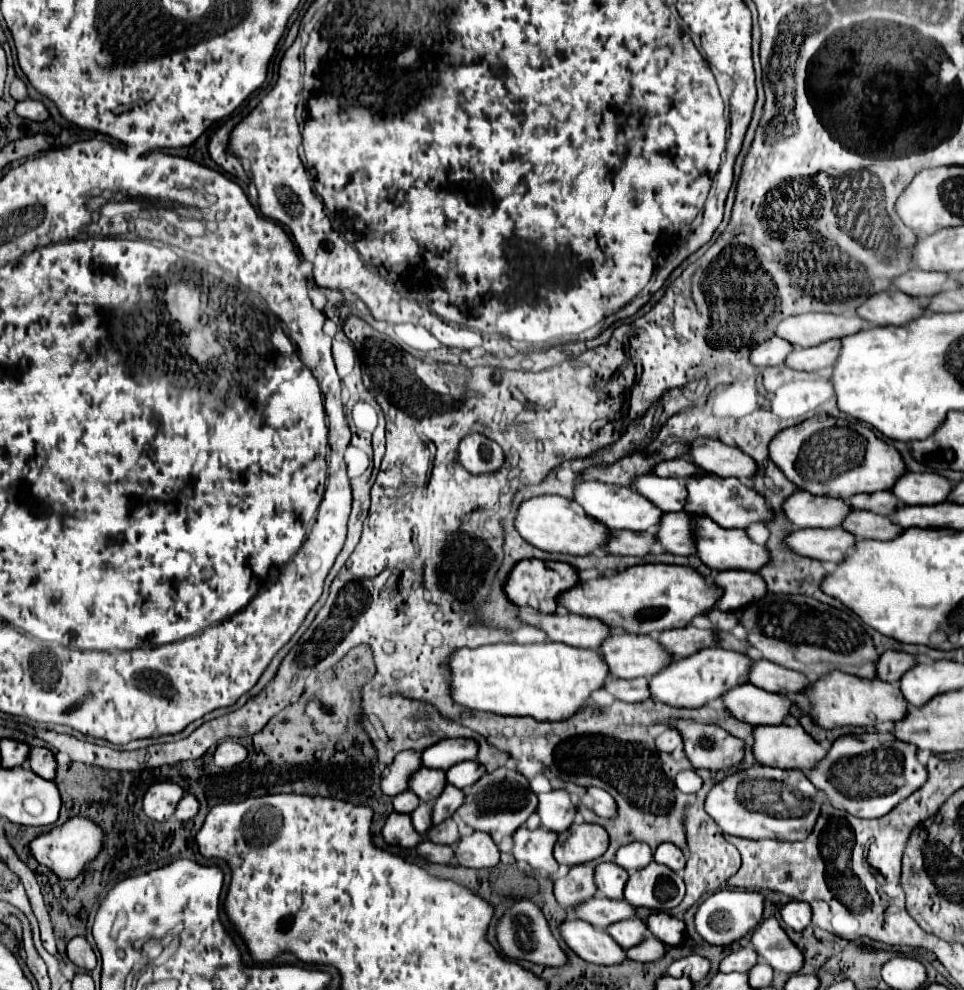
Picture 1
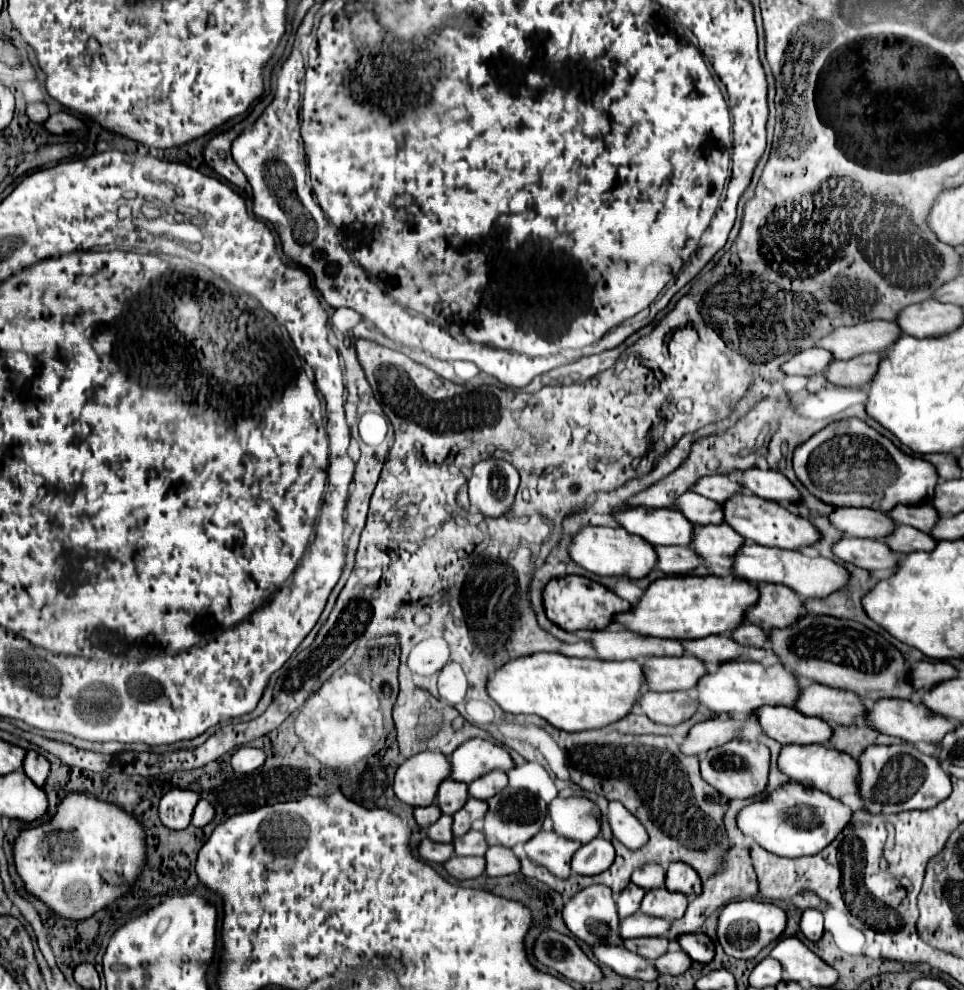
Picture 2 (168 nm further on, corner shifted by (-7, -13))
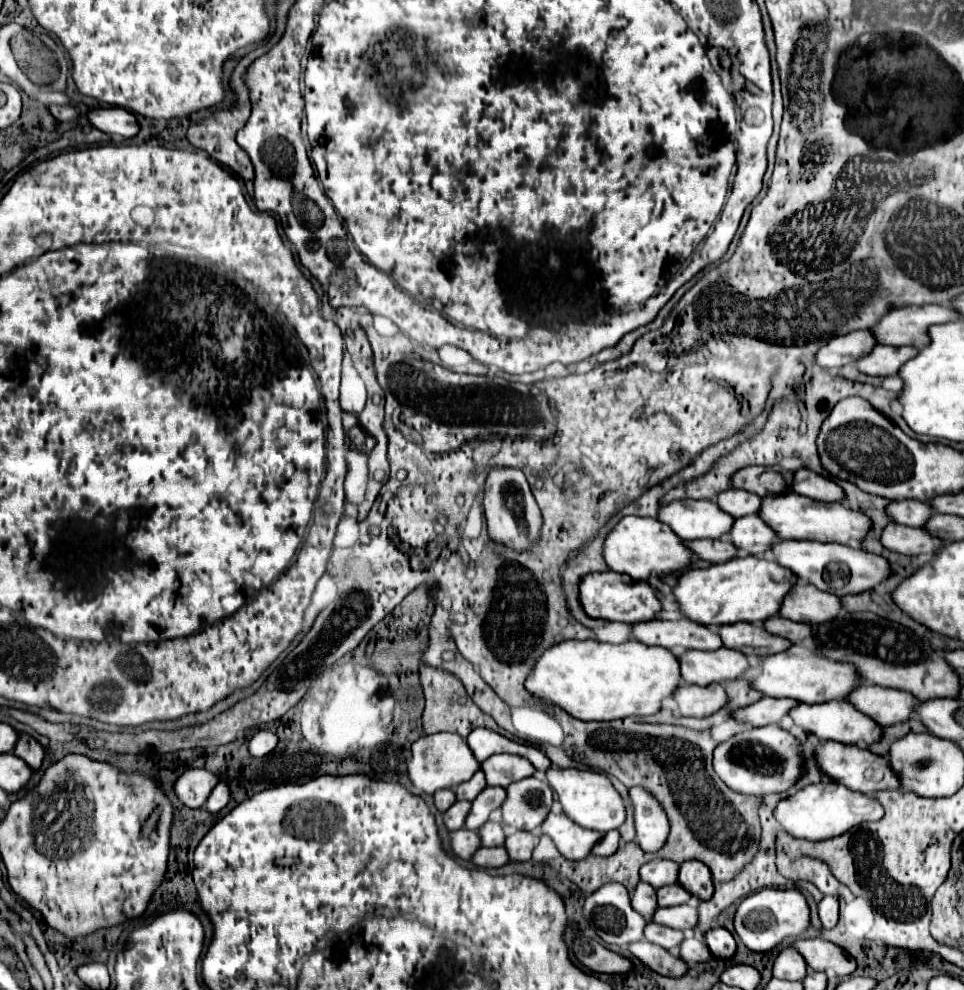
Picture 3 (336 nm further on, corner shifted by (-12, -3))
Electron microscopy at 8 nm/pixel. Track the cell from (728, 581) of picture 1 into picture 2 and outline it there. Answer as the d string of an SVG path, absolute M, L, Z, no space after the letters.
M757 584L761 596L759 602L747 612L747 622L771 630L771 628L787 628L805 614L803 602L791 588L783 584Z

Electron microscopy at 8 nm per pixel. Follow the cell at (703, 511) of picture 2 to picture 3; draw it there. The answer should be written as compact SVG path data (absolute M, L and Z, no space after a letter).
M734 488L722 490L720 494L716 494L714 502L720 506L722 512L734 518L756 514L756 510L760 508L760 496L748 494L746 490L734 490Z

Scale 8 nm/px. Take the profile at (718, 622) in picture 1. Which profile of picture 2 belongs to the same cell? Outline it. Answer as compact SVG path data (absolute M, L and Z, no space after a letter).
M741 624L733 634L731 634L739 644L743 646L755 646L755 648L763 648L767 646L767 632L761 630L755 624Z

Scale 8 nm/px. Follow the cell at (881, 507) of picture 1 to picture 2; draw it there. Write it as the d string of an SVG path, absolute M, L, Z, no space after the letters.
M931 502L915 504L915 506L901 504L891 512L891 516L897 524L909 524L923 532L929 532L935 526L935 520L939 520L939 512L935 512L935 508L931 508Z

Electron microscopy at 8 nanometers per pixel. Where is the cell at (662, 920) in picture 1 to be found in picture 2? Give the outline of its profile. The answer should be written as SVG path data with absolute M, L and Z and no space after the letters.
M699 932L699 934L685 934L679 938L679 944L681 948L695 960L695 962L701 962L701 964L707 964L713 960L715 956L715 944L713 940Z

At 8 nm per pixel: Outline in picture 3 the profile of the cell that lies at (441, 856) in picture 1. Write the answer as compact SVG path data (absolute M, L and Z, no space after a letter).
M478 848L476 854L470 858L474 866L480 868L500 868L508 862L508 854L504 854L504 848Z

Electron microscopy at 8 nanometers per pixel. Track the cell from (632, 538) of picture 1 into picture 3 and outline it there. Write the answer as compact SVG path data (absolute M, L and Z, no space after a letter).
M692 540L684 542L684 546L698 558L710 564L720 564L734 558L736 548L726 540Z

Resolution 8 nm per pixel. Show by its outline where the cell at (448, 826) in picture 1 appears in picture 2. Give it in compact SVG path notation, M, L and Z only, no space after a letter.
M469 830L465 836L455 838L453 844L455 844L457 856L485 856L489 848L483 832L477 832L477 830Z

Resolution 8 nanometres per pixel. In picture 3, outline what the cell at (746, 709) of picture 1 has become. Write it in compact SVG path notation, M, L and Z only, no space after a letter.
M830 700L830 702L822 702L822 704L798 704L788 712L794 722L798 726L802 726L804 732L818 736L820 740L838 740L842 744L872 744L876 740L880 740L882 736L882 728L872 722L870 718L864 718L864 714L860 714L858 710L852 710L852 706L848 706L848 702L840 702L840 700Z

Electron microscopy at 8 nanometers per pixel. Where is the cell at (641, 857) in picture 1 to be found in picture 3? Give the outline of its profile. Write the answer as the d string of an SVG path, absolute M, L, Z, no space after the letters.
M652 860L640 868L640 878L652 884L654 888L676 882L676 874L678 874L678 864L672 860Z

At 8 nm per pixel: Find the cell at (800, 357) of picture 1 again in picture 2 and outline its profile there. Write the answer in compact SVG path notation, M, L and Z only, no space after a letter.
M863 354L851 360L833 360L825 372L825 378L837 386L865 386L879 368L879 354Z

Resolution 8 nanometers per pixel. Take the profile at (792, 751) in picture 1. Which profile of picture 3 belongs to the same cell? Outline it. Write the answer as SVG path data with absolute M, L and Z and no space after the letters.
M828 740L828 742L818 744L814 748L814 758L816 758L816 766L822 774L826 774L828 778L848 786L850 790L870 794L870 792L876 792L876 790L882 790L882 788L898 788L896 786L896 774L892 774L892 770L888 770L888 760L872 754L866 748Z

